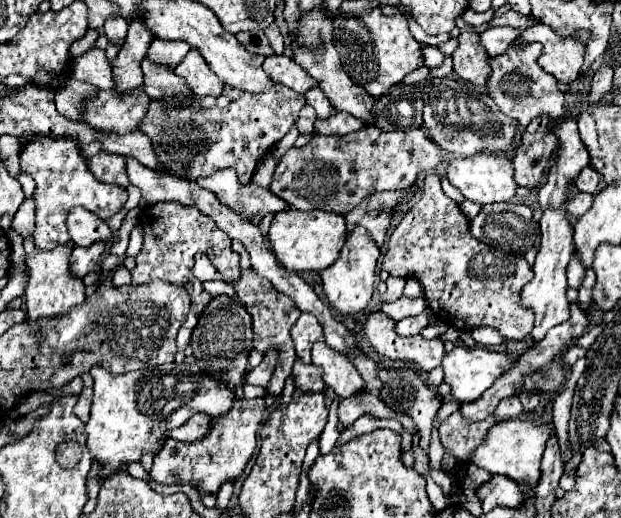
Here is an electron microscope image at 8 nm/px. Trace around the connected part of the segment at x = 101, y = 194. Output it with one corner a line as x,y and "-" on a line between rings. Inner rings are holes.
31,136
31,140
23,142
23,150
19,154
21,172
29,174
35,180
35,248
37,250
53,250
55,246
75,246
67,232
67,214
73,206
83,206
89,212
99,214
103,220
109,220
119,210
123,210
127,202
127,192
115,184
99,182
89,166
85,156
81,154
79,142
67,136
47,138
47,136

